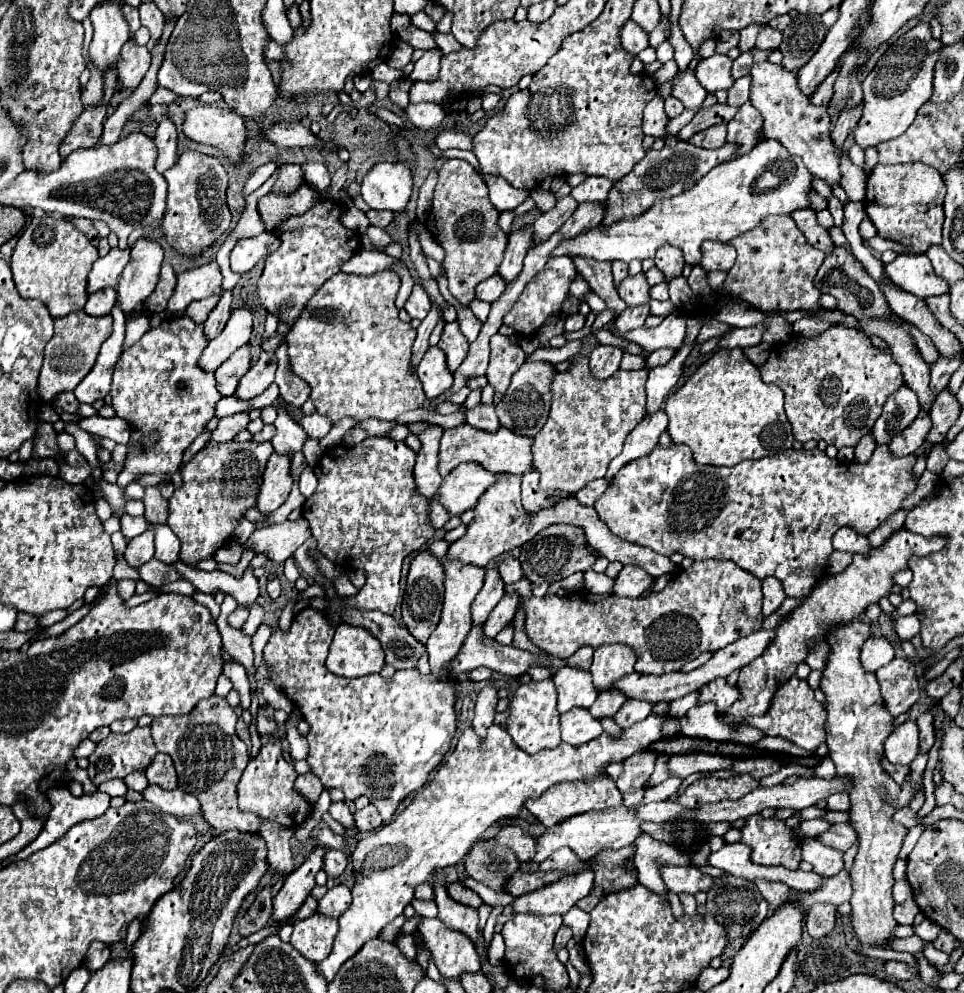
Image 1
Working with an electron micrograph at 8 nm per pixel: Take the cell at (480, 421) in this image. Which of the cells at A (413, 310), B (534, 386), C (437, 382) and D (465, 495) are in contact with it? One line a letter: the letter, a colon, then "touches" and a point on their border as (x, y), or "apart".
A: apart
B: touches (496, 416)
C: apart
D: apart

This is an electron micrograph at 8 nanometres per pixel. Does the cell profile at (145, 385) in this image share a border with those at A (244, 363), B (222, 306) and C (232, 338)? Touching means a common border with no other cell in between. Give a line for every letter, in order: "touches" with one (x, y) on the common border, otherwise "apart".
A: touches (216, 385)
B: touches (204, 332)
C: touches (200, 356)

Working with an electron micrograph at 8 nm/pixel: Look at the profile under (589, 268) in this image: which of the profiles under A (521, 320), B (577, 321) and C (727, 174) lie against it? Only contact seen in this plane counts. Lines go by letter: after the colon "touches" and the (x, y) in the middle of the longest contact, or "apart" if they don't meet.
A: touches (574, 266)
B: apart
C: touches (592, 258)

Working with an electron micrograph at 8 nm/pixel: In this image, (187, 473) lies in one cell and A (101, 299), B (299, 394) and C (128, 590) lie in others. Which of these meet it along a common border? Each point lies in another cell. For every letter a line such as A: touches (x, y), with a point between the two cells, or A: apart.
A: apart
B: apart
C: apart

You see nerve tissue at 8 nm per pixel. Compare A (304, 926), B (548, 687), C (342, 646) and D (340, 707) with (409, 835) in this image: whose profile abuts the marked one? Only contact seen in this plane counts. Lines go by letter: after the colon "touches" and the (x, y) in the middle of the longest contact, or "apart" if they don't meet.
A: touches (332, 944)
B: touches (524, 749)
C: apart
D: touches (428, 780)

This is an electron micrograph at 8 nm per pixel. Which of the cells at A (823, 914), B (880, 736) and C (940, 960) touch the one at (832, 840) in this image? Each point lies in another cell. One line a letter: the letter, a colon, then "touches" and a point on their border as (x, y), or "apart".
A: apart
B: touches (855, 830)
C: apart

